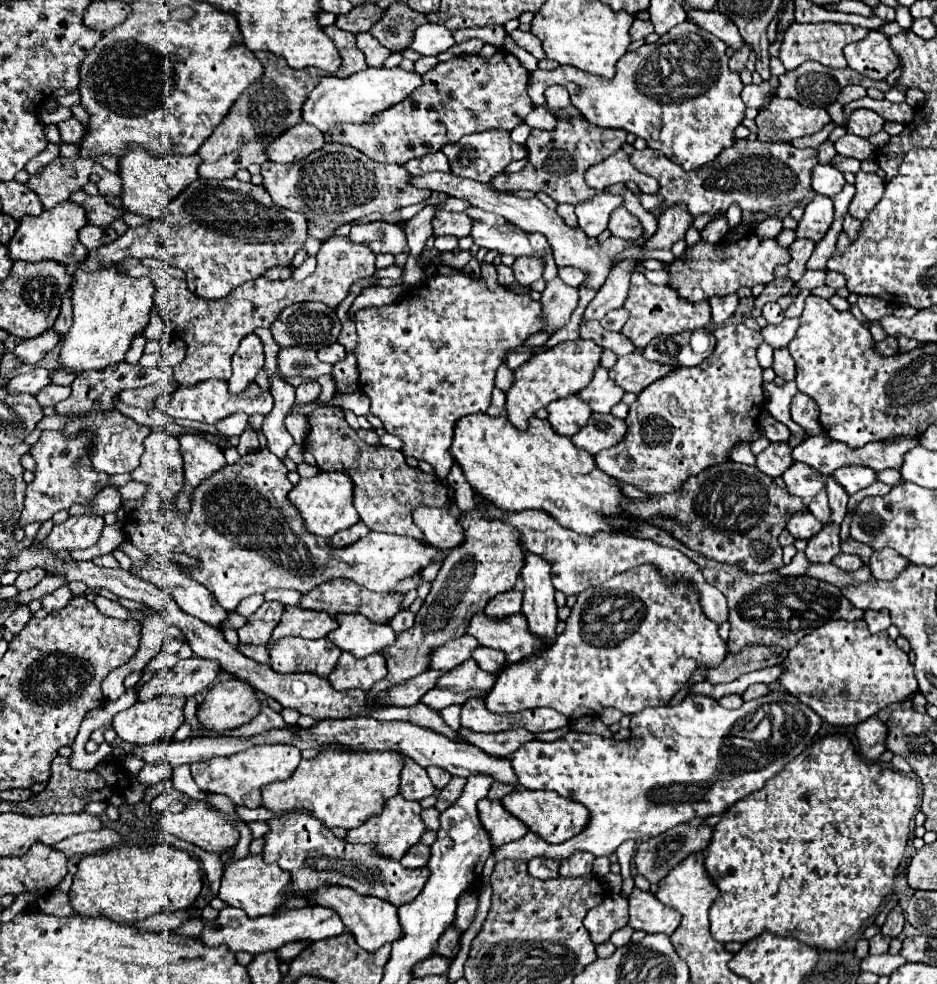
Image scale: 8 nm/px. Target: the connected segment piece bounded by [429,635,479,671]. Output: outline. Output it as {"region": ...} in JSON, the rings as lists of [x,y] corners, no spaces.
{"region":[[[459,637],[455,641],[447,641],[447,645],[435,647],[431,651],[431,659],[429,659],[429,669],[441,669],[441,671],[449,671],[455,665],[463,663],[465,659],[471,657],[471,649],[475,649],[479,643],[473,637]]]}

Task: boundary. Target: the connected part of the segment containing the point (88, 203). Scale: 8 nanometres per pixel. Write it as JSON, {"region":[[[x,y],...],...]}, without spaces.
{"region":[[[83,189],[71,193],[69,201],[81,205],[87,211],[87,219],[89,219],[91,225],[111,225],[115,219],[121,219],[123,213],[125,213],[121,207],[109,205],[105,201],[105,197],[101,197],[101,195],[91,197]]]}

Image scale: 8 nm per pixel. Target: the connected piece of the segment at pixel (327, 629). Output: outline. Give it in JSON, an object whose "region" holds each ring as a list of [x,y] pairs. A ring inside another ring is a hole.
{"region":[[[291,605],[283,611],[283,617],[275,627],[269,645],[273,645],[273,641],[279,641],[283,637],[321,639],[327,637],[337,627],[339,623],[335,621],[335,617],[327,615],[325,611],[311,611],[303,609],[301,605]]]}

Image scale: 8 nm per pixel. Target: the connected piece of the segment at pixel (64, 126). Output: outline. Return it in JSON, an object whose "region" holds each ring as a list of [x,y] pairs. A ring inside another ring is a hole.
{"region":[[[69,117],[67,121],[57,123],[57,129],[61,131],[63,143],[75,143],[75,141],[79,141],[79,137],[83,137],[83,133],[85,133],[85,125],[83,125],[81,121],[77,121],[75,117]]]}

